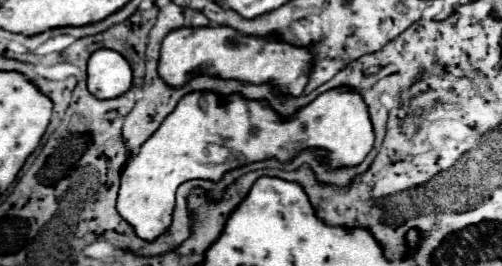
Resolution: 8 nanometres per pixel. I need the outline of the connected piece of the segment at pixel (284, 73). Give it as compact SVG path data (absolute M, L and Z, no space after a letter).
M206 26L206 28L176 28L166 34L162 42L162 56L158 72L164 82L174 88L186 84L192 72L216 74L222 78L238 78L242 82L264 84L272 82L274 92L290 92L300 96L310 80L314 68L314 54L310 48L282 44L282 40L258 40L258 36L238 36L234 28Z

